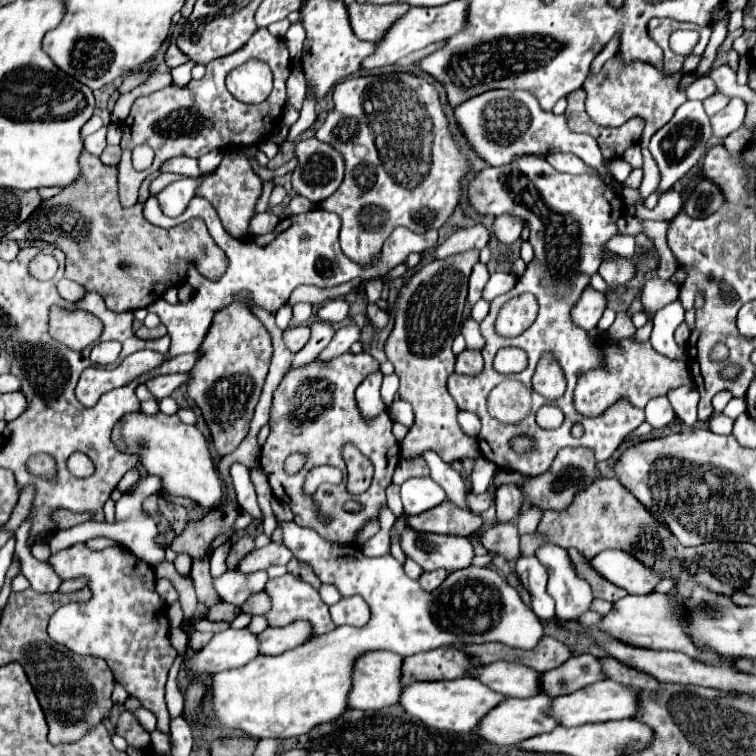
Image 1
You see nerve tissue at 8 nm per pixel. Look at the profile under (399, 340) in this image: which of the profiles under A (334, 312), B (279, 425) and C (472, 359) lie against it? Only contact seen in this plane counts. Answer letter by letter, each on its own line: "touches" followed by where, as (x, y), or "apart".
A: apart
B: touches (400, 450)
C: touches (455, 364)

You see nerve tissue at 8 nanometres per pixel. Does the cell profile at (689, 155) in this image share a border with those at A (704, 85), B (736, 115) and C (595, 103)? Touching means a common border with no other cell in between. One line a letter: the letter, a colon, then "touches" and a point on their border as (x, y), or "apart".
A: touches (696, 99)
B: touches (710, 126)
C: touches (666, 123)

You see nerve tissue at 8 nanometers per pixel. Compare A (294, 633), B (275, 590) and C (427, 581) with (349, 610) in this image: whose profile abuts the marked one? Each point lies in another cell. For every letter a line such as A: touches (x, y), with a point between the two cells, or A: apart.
A: apart
B: touches (330, 616)
C: apart

